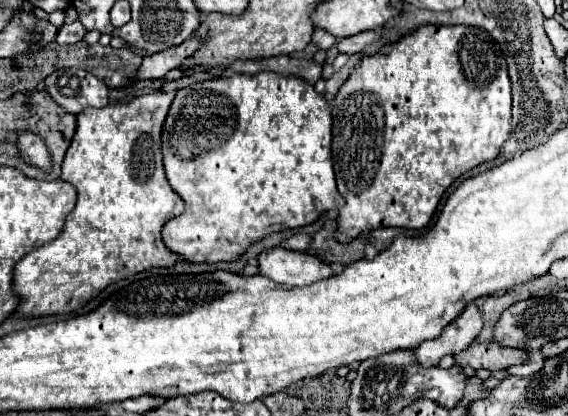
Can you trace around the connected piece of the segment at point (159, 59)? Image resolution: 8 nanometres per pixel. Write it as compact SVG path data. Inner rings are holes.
M190 37L186 39L182 45L170 47L166 51L154 53L154 55L146 55L138 73L136 73L136 81L144 81L144 79L162 79L168 71L180 67L180 61L184 61L186 57L190 57L194 53L194 49L198 49L204 41L198 37Z

